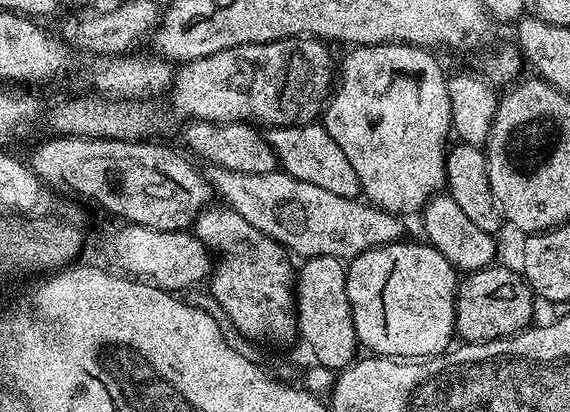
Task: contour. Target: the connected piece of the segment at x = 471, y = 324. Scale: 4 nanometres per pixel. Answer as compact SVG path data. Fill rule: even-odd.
M491 266L461 277L454 302L454 327L467 344L483 344L486 340L503 340L505 336L531 327L534 316L534 291L517 271Z

